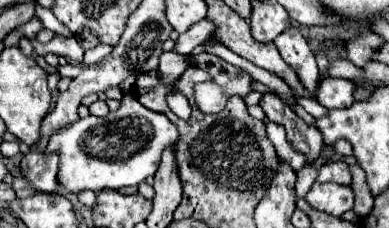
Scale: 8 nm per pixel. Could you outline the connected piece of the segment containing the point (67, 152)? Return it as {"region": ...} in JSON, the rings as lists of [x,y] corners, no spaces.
{"region":[[[126,94],[116,112],[108,112],[104,118],[80,118],[78,122],[52,134],[46,154],[58,154],[60,168],[56,180],[70,194],[78,194],[82,190],[100,192],[104,188],[118,190],[142,184],[148,176],[156,174],[162,150],[176,142],[176,126],[164,114],[144,108],[136,96]]]}

